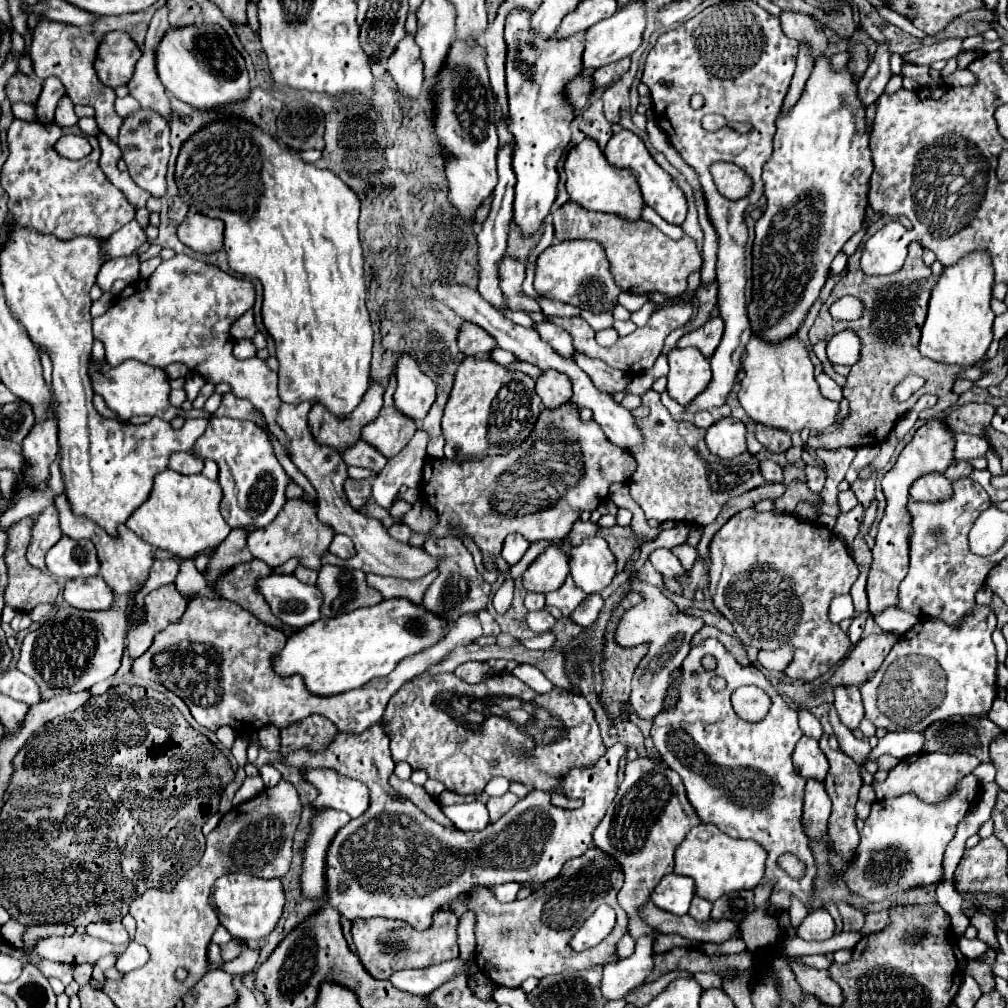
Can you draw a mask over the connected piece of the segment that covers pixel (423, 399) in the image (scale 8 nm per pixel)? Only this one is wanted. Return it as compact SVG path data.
M402 354L396 364L396 378L398 388L394 394L396 408L420 422L430 406L436 400L436 384L432 378L422 374L416 358L412 354Z

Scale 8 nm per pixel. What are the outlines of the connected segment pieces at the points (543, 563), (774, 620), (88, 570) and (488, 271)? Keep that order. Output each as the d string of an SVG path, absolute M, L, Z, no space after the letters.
M550 548L528 566L524 572L524 588L528 592L542 592L548 594L558 590L564 584L564 578L570 574L568 570L568 550L564 548Z
M748 508L740 514L734 514L734 518L728 520L710 542L708 574L714 606L734 626L744 646L754 646L758 650L776 650L784 642L792 642L796 654L792 664L786 668L786 674L798 682L810 682L822 676L848 652L850 638L840 630L838 624L830 622L828 608L832 598L850 594L850 588L860 574L854 558L848 554L846 544L826 526L816 526L822 524L798 520L794 514L756 512L756 508Z
M62 536L46 554L46 568L58 578L88 578L100 572L96 548L90 540L72 540Z
M512 144L498 150L498 184L494 190L494 202L488 220L478 230L478 258L480 258L480 284L478 292L484 300L488 300L496 308L506 308L502 290L498 286L498 260L506 252L506 236L508 236L508 224L512 220L512 202L514 202L514 184L516 176L512 172Z

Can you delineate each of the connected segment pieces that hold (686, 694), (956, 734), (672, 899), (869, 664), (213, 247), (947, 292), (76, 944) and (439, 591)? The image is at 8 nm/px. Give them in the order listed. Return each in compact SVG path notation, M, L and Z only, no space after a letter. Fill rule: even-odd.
M712 638L690 650L680 666L680 672L678 702L656 714L652 724L652 740L658 754L674 772L682 776L688 800L696 808L702 822L716 824L732 838L752 838L768 852L766 876L762 884L770 878L778 878L778 884L770 896L772 906L786 912L792 896L798 896L804 904L810 904L816 866L808 846L810 840L800 824L806 780L792 764L792 752L796 742L802 738L796 710L784 702L784 698L756 666L736 662L722 642ZM708 654L716 658L716 670L704 670L702 666L702 658ZM716 674L726 678L727 686L722 691L710 688L710 678ZM746 684L766 690L772 698L772 708L762 722L744 722L732 708L732 692ZM782 854L794 854L800 862L804 862L806 872L802 878L796 880L782 872L778 866L778 858Z
M952 716L944 722L932 722L924 734L922 752L946 752L958 754L966 752L980 758L980 762L990 762L988 748L994 734L1000 734L1000 728L984 716Z
M668 874L662 878L662 882L652 892L652 902L676 916L688 914L690 902L696 896L694 880L680 874Z
M880 632L872 634L868 638L862 638L852 654L842 662L842 666L836 670L834 678L830 680L832 686L838 684L862 684L866 682L884 662L892 646L898 642L894 634Z
M196 212L178 226L178 238L194 252L214 254L224 246L224 224Z
M984 252L968 254L968 258L962 258L958 264L944 268L930 294L928 318L922 326L922 338L918 346L920 352L936 362L960 366L984 360L994 336L992 334L994 312L990 308L992 284L994 274L990 254Z
M74 934L74 936L46 936L36 940L36 954L44 960L54 962L98 962L102 956L116 952L122 954L126 946L114 946L100 938L92 938L88 934Z
M428 536L426 542L424 542L424 550L432 556L438 556L440 558L440 566L438 566L438 578L432 582L432 586L428 588L426 596L424 596L424 608L432 610L432 612L438 612L444 620L448 620L450 624L456 622L462 614L480 614L478 617L481 620L483 635L498 636L500 633L500 627L497 622L486 608L486 602L490 598L490 586L484 582L484 578L478 574L476 566L474 566L474 560L472 560L472 554L464 548L462 540L456 538L456 536Z

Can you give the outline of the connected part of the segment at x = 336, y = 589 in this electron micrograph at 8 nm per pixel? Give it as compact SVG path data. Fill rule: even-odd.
M322 566L322 570L318 570L316 588L322 590L322 616L326 618L372 606L382 600L380 592L366 584L366 574L352 568Z

